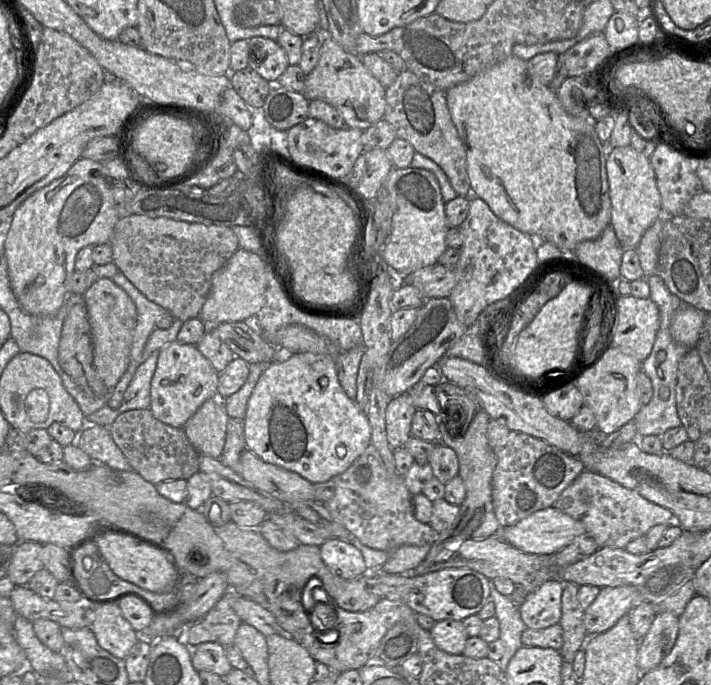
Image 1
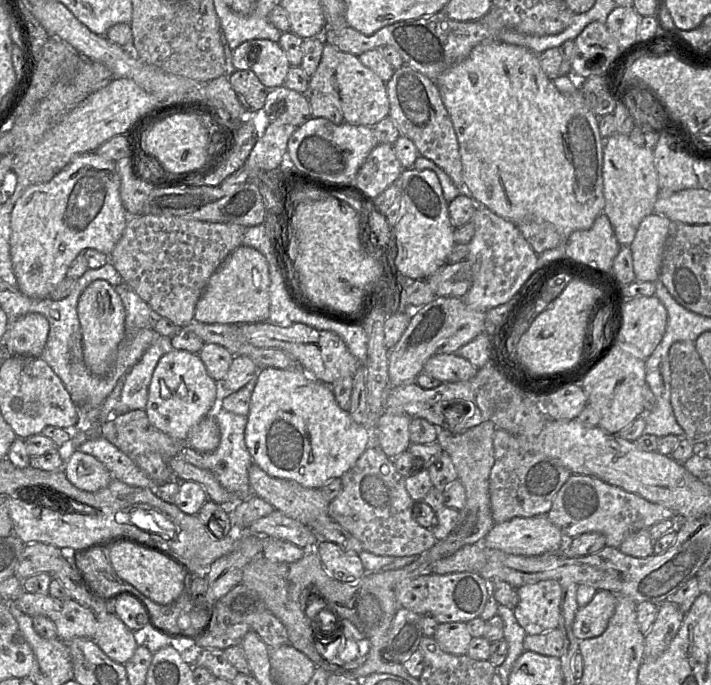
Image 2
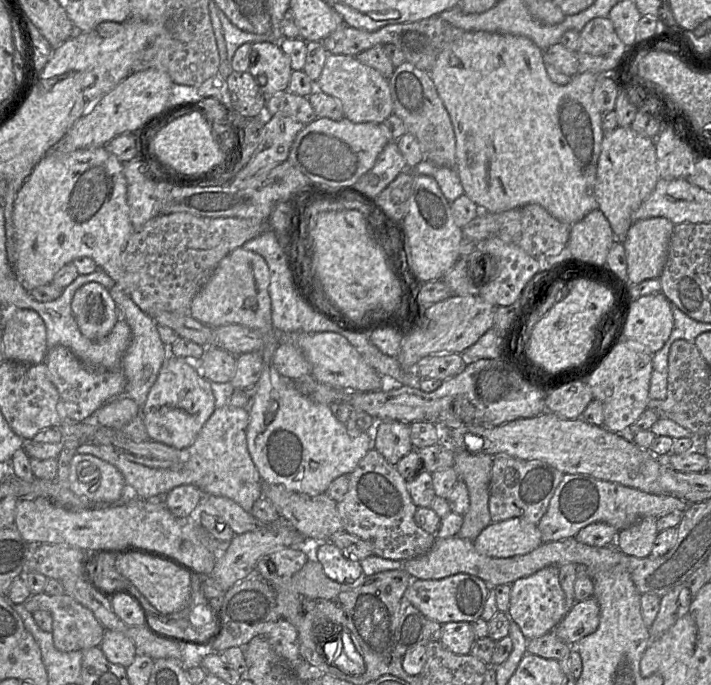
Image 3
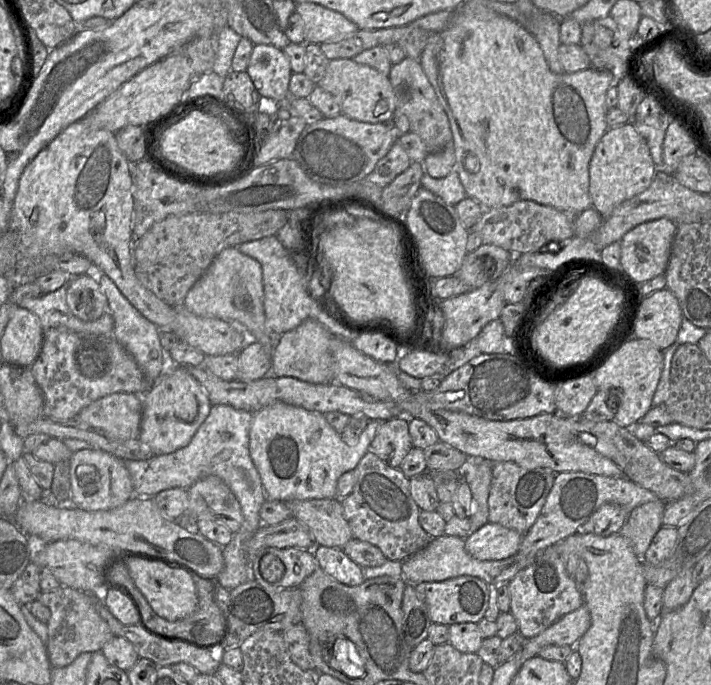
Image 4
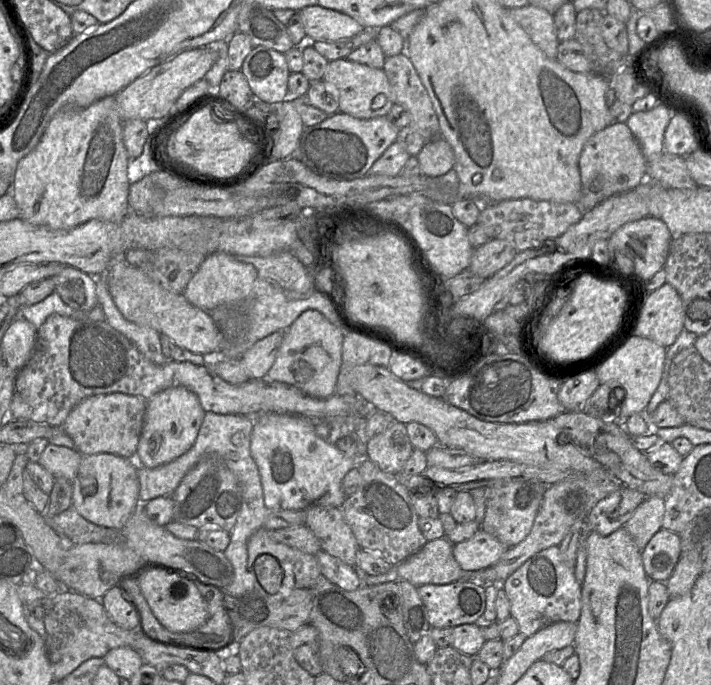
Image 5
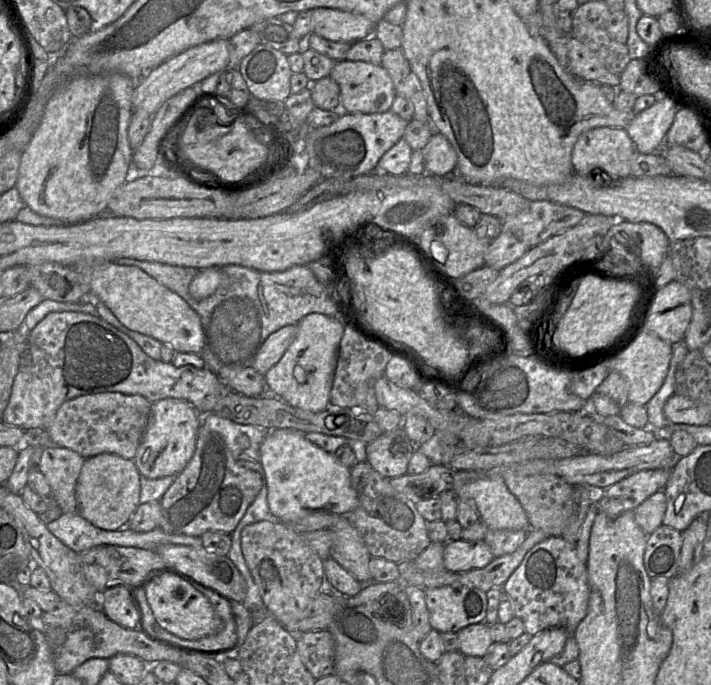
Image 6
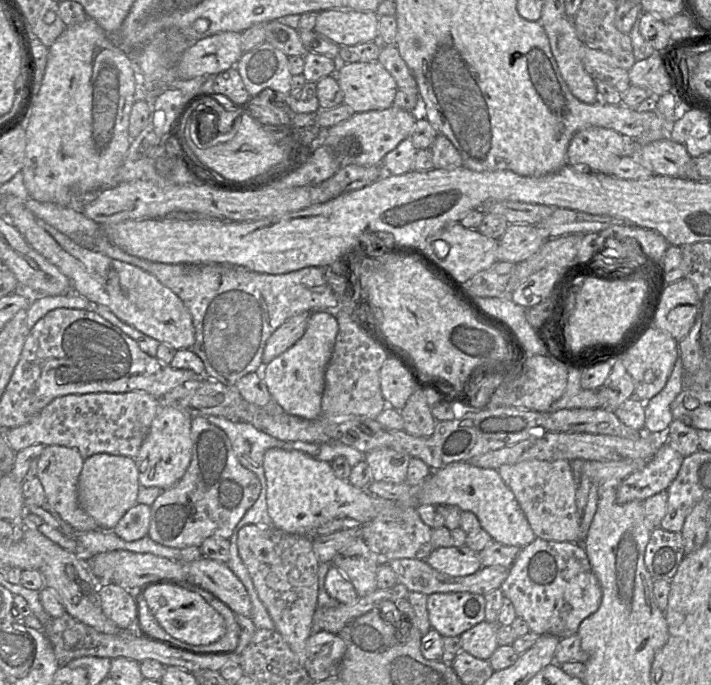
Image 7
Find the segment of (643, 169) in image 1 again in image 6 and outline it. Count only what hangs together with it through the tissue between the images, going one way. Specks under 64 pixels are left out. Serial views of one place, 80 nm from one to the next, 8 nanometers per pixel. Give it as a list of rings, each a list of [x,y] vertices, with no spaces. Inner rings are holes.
[[[598,127],[582,133],[574,144],[571,153],[571,163],[574,173],[581,176],[589,175],[593,169],[606,172],[612,180],[631,175],[633,156],[636,153],[635,146],[625,128]]]

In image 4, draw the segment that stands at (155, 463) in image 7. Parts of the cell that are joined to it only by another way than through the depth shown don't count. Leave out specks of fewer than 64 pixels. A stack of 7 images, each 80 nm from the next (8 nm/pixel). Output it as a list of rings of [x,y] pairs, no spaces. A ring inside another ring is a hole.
[[[171,365],[166,368],[161,377],[152,383],[142,400],[143,414],[138,438],[151,448],[154,456],[169,454],[186,447],[212,408],[205,389],[185,365]]]

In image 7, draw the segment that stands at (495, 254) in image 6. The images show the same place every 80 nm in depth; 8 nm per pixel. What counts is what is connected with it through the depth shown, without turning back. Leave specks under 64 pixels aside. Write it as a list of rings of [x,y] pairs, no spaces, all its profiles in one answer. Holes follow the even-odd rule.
[[[509,224],[498,239],[498,261],[517,264],[535,254],[548,239],[547,232],[532,224]]]

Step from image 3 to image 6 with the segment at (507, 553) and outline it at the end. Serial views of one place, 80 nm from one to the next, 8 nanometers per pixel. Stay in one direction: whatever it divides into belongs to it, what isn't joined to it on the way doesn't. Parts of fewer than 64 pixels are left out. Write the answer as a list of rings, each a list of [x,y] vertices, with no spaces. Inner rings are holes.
[[[450,540],[444,546],[444,567],[446,570],[454,573],[481,569],[494,558],[491,548],[485,540]]]

